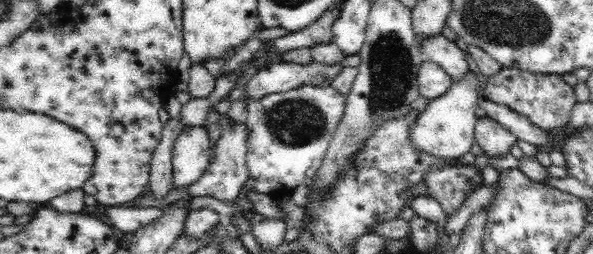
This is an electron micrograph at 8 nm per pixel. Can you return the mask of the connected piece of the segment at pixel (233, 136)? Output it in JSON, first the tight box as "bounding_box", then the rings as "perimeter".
{"bounding_box":[187,114,249,202],"perimeter":[[[227,114],[220,116],[219,122],[220,135],[214,147],[214,156],[207,166],[205,173],[187,187],[189,197],[211,197],[232,202],[240,196],[241,187],[247,181],[249,174],[246,166],[246,153],[249,151],[247,139],[249,130],[245,122],[232,120]]]}

